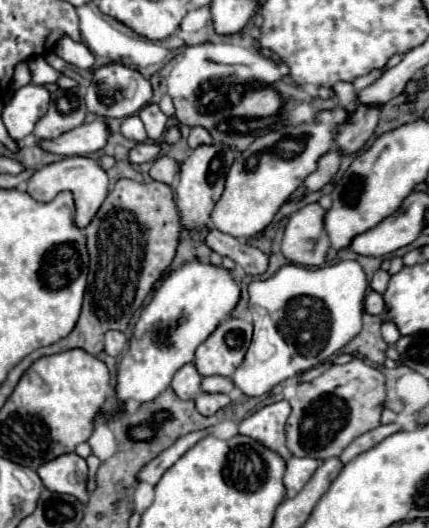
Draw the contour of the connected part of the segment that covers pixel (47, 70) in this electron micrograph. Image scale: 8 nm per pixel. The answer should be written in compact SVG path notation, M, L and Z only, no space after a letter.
M32 57L28 61L30 73L32 73L32 83L36 85L46 85L46 83L56 83L56 79L60 77L60 73L56 69L52 69L44 57Z

